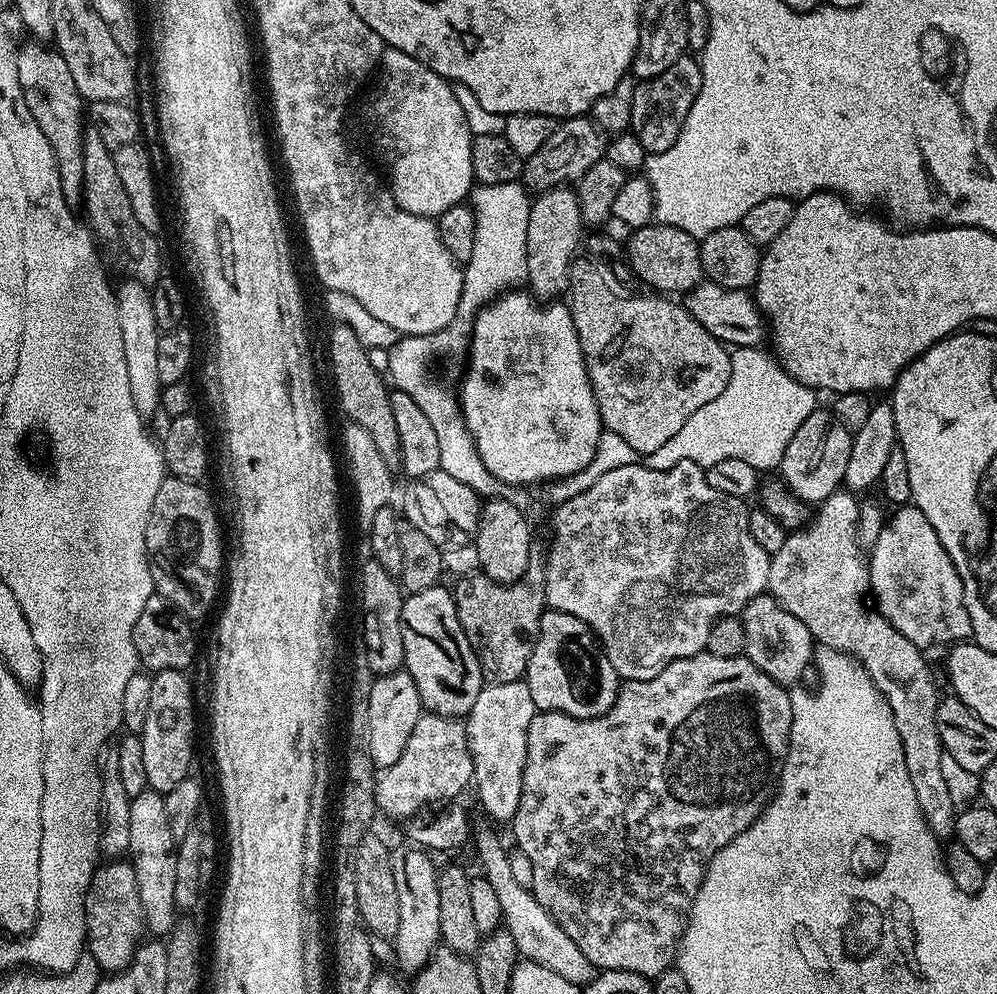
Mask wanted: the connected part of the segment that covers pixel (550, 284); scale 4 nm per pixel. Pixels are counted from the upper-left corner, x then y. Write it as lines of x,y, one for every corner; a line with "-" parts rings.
571,187
551,188
531,201
530,218
526,222
526,284
537,300
552,302
569,291
572,266
581,251
584,231
586,225
580,203

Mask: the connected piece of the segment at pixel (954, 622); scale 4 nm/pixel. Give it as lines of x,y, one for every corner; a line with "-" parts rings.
900,506
884,521
882,534
870,545
868,583
871,595
876,595
875,607
914,646
929,650
935,644
951,646
972,636
970,614
964,601
962,578
946,554
946,546
934,534
926,514
915,506

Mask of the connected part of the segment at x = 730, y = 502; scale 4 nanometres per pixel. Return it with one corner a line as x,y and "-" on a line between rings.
683,460
672,468
666,470
654,470
647,463
637,462
618,466
618,470
610,470
610,474
602,474
590,490
582,490
574,498
555,505
552,516
552,549
547,549
546,586
544,587
544,599
547,607
553,612
565,612
574,614
574,618
582,618
596,633
597,641
603,655
608,656
612,668
621,677
621,681
649,680
659,674
670,662
680,658
697,656
708,647
710,630
716,621
724,616
739,617
745,606
754,597
761,595
767,589
768,575
770,574
770,553
762,550
758,542
750,534
748,525
749,505
744,500
734,498
730,494
722,494
722,490
714,490
710,482
704,477
705,469
693,460

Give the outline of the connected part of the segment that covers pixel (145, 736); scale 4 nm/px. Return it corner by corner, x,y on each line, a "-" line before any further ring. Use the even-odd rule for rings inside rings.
166,670
152,676
150,686
150,710
146,713
146,726
139,733
142,742
142,759
146,765
148,787
153,792
168,793
178,784
190,776
188,767
192,764
192,731
196,728
196,704
192,701
192,684
187,675
178,670

